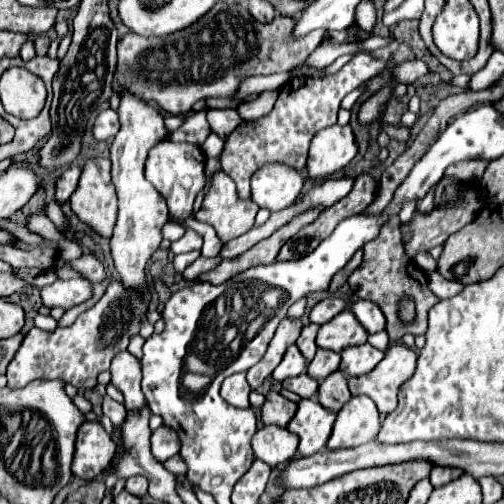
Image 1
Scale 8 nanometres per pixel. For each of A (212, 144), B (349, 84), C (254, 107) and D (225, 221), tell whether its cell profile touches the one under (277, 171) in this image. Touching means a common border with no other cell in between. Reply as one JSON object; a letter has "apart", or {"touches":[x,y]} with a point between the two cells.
{"A":"apart","B":{"touches":[272,163]},"C":"apart","D":{"touches":[254,202]}}

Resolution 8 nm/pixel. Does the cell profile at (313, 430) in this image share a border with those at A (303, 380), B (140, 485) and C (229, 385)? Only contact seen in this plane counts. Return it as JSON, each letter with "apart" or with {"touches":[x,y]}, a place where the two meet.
{"A":{"touches":[308,397]},"B":"apart","C":"apart"}

